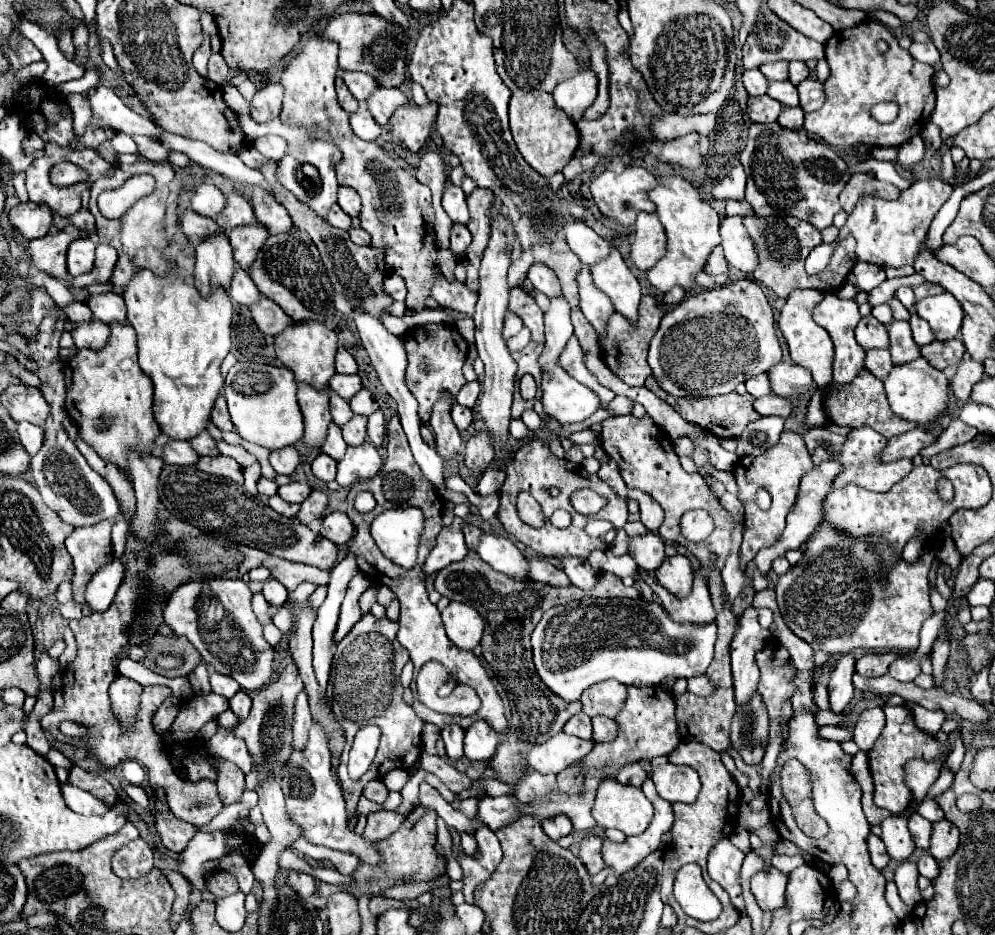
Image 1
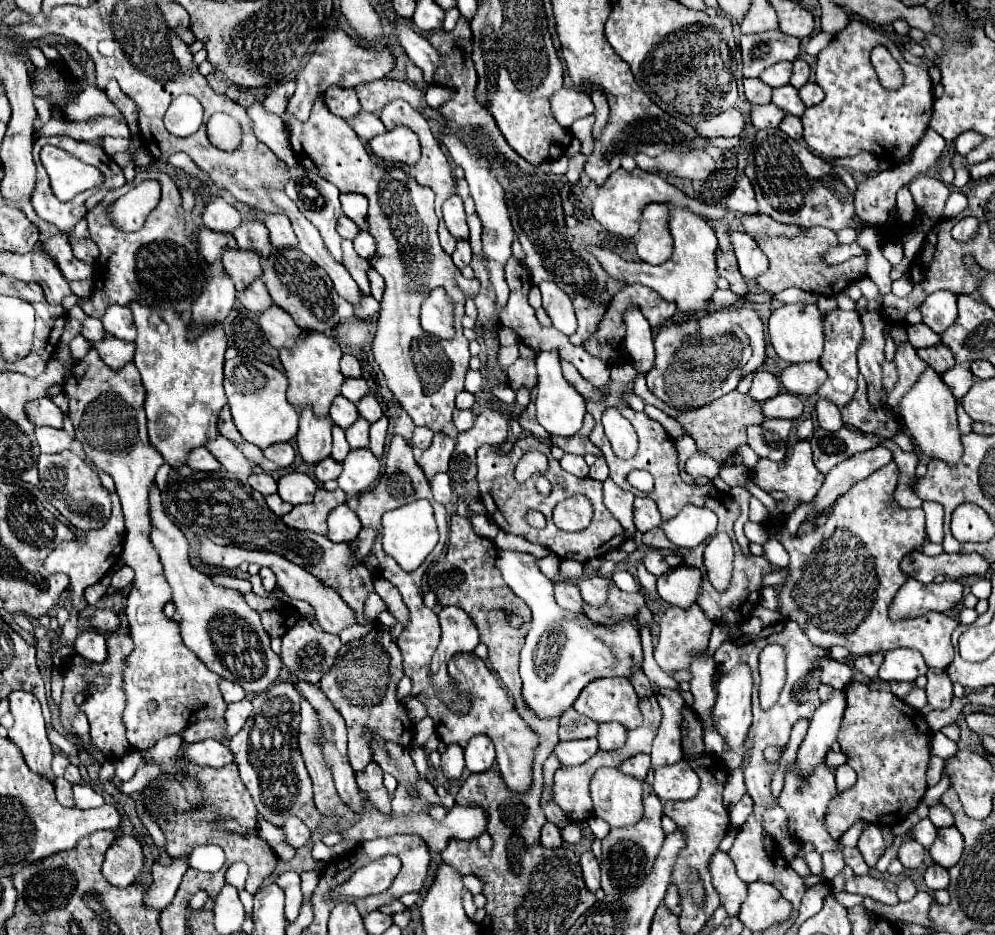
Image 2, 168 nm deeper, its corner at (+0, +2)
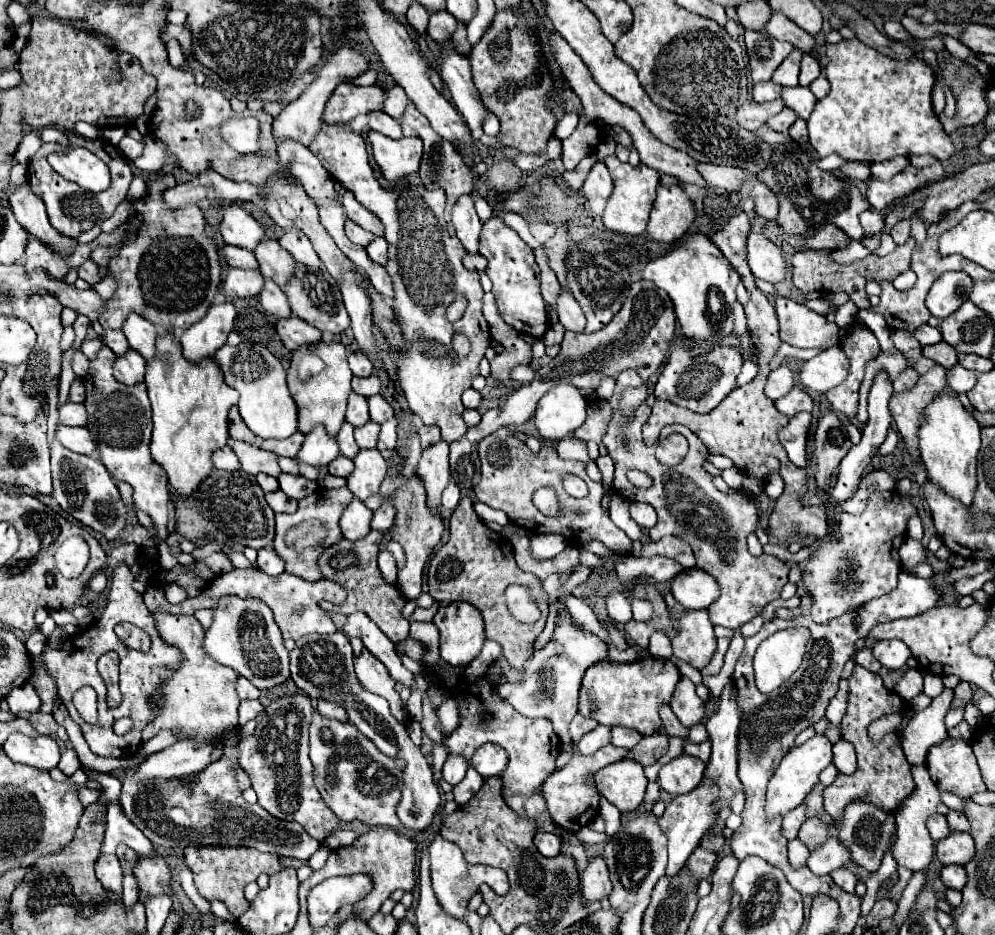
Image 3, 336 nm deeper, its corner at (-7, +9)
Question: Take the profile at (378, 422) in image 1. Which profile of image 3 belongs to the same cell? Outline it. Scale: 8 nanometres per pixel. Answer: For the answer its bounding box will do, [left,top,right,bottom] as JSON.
[378,419,396,459]

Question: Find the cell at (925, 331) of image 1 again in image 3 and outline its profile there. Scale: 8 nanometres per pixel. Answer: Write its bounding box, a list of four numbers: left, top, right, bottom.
[914,323,942,345]

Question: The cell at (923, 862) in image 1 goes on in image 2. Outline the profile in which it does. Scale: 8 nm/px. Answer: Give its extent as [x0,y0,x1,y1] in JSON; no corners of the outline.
[925,864,949,890]

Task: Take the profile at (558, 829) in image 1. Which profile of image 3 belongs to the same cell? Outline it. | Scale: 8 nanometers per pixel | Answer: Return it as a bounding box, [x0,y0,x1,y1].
[534,833,562,857]

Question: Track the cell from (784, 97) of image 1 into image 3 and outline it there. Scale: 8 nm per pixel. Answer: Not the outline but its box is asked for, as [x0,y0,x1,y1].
[782,85,816,119]

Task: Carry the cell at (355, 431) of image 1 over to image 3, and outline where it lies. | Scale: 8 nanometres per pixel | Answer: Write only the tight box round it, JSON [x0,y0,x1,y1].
[356,421,380,449]

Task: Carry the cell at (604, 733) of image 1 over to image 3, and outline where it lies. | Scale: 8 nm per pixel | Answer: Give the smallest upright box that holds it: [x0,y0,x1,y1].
[612,725,642,749]

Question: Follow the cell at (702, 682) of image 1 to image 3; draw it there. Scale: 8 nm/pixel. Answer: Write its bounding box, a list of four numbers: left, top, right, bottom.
[578,659,681,735]

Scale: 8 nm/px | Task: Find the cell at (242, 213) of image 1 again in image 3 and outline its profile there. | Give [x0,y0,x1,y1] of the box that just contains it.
[254,239,294,287]

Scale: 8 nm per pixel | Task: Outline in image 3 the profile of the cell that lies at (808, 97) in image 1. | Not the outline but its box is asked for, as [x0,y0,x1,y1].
[810,77,830,99]

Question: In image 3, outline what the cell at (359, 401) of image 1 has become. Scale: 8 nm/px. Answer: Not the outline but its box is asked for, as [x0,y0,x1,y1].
[368,395,394,423]

